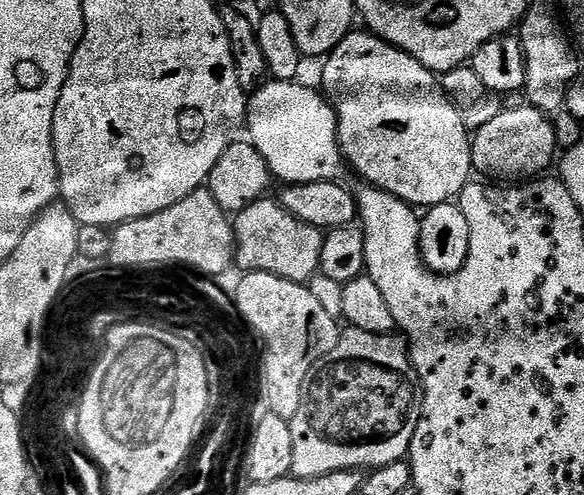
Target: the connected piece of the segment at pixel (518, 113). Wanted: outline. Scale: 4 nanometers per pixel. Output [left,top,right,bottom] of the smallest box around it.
[470,106,558,182]

